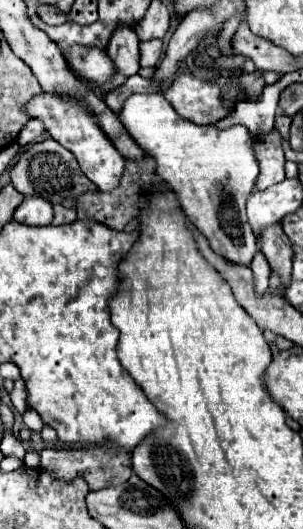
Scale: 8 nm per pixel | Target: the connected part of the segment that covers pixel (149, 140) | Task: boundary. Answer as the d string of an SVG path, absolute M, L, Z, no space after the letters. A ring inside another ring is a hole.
M159 93L129 95L119 109L119 119L135 143L153 157L157 175L177 195L181 209L209 239L215 253L221 253L227 261L249 265L257 251L257 239L245 217L245 201L259 177L251 131L243 125L229 129L195 125L179 117L171 103Z

